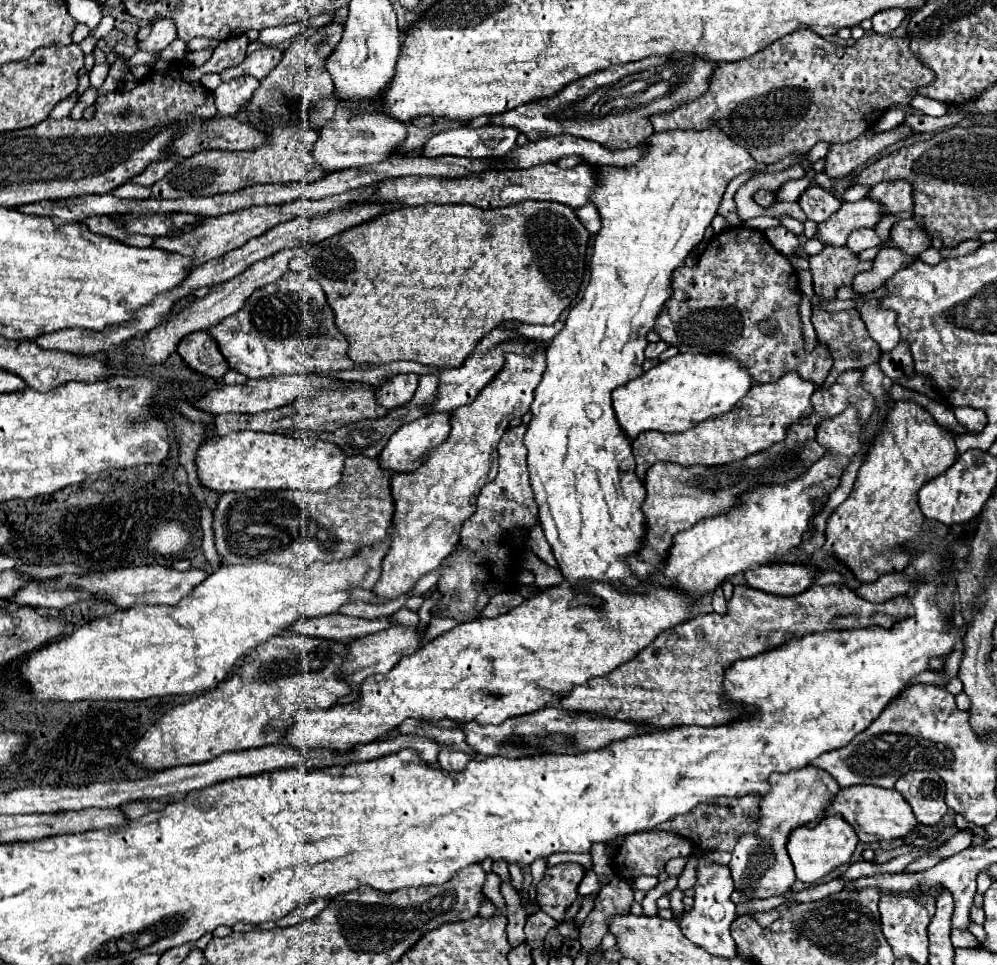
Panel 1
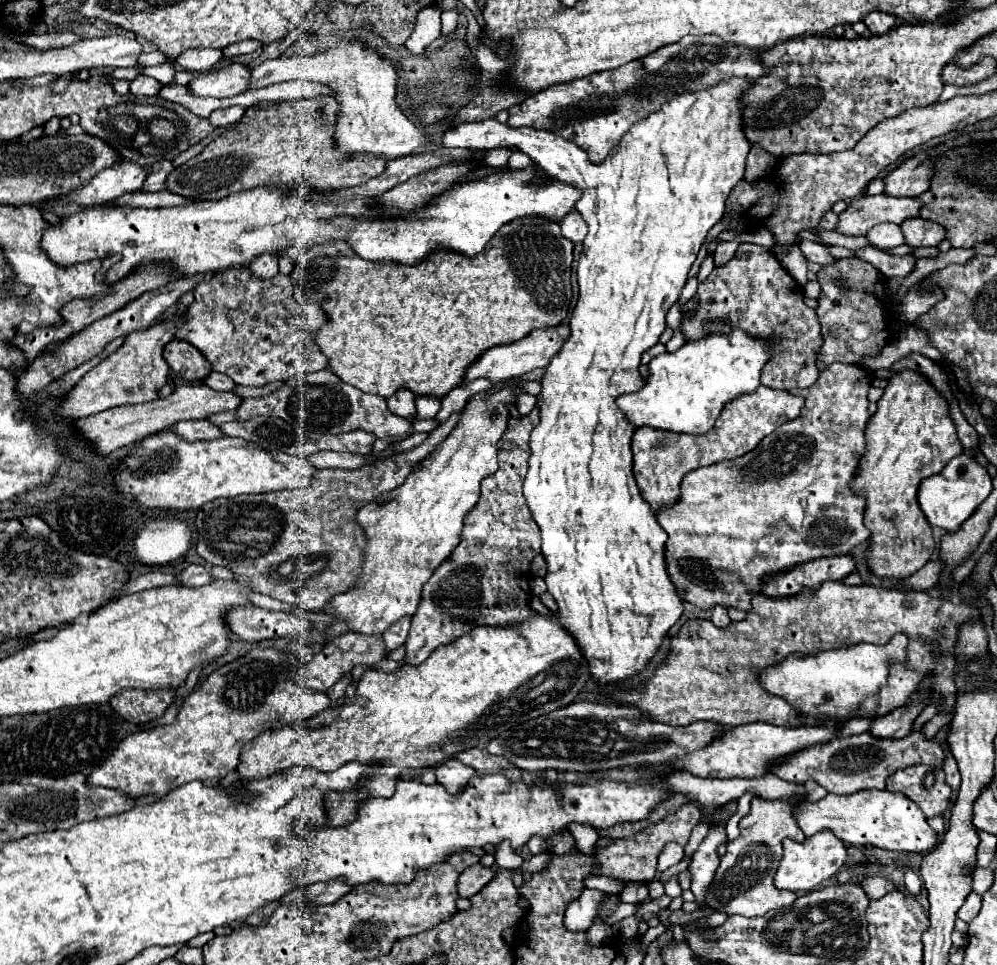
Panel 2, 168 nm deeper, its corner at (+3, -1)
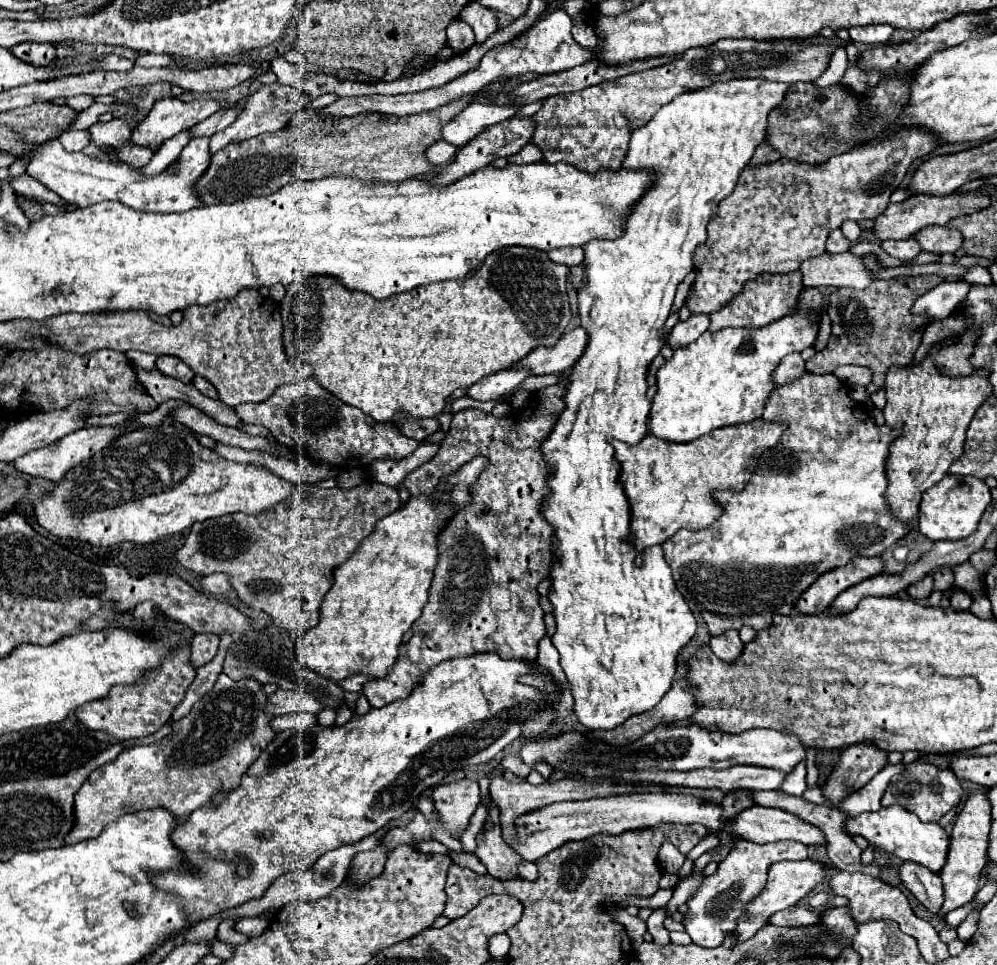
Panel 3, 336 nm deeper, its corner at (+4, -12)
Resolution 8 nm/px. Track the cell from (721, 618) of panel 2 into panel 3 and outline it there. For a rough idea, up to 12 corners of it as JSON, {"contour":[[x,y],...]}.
{"contour":[[738,631],[712,637],[710,649],[732,665],[742,655]]}

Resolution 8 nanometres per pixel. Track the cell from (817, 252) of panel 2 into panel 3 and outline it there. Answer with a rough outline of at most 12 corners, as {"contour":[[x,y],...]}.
{"contour":[[850,251],[800,267],[806,287],[866,289],[874,279]]}

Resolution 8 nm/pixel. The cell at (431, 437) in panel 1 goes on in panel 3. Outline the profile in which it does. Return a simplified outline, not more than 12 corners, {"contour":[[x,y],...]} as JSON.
{"contour":[[514,367],[482,377],[468,397],[496,401],[514,393],[530,369]]}

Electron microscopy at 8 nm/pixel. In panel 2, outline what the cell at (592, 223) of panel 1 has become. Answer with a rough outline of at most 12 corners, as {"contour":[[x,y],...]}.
{"contour":[[577,210],[561,220],[561,232],[571,242],[583,242],[587,222]]}

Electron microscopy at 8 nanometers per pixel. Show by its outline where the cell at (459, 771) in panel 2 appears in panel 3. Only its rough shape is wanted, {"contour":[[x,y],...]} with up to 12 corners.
{"contour":[[476,781],[432,791],[446,833],[458,839],[480,803]]}

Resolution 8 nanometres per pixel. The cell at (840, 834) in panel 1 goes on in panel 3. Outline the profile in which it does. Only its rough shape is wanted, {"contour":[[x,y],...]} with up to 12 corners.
{"contour":[[782,861],[746,905],[732,941],[752,939],[774,913],[826,877],[824,865]]}

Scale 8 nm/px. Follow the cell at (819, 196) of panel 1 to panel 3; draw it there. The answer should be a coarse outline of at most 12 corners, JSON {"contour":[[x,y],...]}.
{"contour":[[834,229],[828,237],[826,251],[840,253],[850,249],[850,241],[840,229]]}

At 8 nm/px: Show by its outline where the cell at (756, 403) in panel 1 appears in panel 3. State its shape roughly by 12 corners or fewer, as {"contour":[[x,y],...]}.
{"contour":[[764,419],[690,443],[616,441],[642,553],[710,527],[780,441]]}

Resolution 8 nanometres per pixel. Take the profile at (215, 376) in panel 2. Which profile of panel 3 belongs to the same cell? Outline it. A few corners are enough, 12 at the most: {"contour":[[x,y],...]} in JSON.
{"contour":[[200,375],[192,379],[192,385],[206,397],[218,399],[216,389]]}

